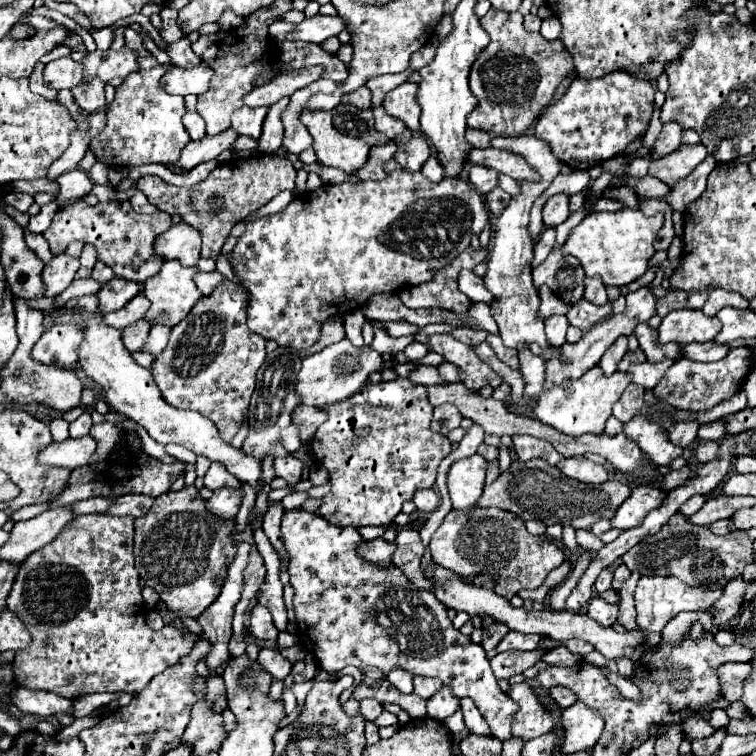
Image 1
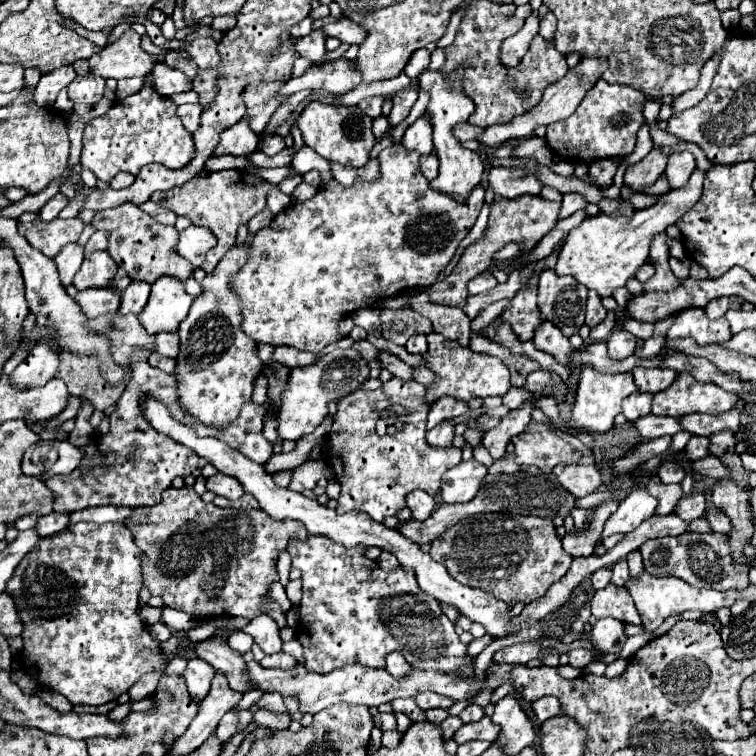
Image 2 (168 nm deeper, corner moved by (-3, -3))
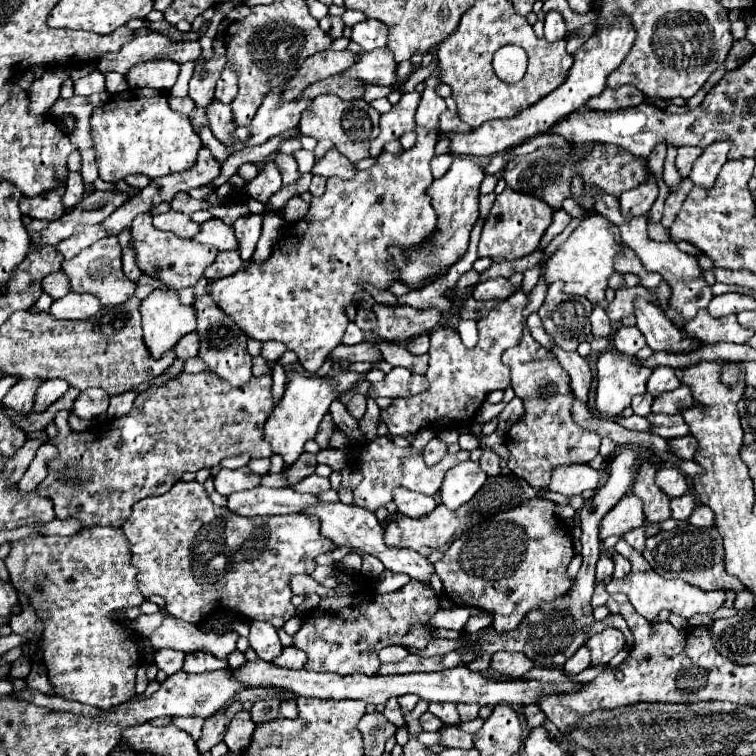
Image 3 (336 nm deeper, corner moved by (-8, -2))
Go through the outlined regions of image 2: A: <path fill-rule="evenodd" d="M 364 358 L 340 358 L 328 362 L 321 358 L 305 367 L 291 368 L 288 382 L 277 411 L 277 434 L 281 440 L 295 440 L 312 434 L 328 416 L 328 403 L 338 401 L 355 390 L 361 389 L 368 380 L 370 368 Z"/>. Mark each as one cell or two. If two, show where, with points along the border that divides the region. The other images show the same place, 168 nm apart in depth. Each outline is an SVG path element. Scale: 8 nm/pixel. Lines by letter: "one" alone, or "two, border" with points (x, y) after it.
A: one

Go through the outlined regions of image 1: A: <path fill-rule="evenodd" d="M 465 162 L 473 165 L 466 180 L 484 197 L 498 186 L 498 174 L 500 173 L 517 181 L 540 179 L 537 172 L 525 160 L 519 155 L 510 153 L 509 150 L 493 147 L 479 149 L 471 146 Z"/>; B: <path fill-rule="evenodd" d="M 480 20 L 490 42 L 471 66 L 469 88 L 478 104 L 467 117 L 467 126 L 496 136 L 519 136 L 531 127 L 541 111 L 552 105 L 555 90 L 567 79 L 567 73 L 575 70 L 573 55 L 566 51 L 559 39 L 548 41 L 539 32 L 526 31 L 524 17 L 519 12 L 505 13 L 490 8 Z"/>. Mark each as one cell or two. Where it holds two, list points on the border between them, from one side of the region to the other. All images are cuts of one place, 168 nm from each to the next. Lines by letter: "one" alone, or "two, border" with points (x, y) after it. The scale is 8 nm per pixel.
A: two, border (473, 165), (490, 166), (498, 173)
B: one

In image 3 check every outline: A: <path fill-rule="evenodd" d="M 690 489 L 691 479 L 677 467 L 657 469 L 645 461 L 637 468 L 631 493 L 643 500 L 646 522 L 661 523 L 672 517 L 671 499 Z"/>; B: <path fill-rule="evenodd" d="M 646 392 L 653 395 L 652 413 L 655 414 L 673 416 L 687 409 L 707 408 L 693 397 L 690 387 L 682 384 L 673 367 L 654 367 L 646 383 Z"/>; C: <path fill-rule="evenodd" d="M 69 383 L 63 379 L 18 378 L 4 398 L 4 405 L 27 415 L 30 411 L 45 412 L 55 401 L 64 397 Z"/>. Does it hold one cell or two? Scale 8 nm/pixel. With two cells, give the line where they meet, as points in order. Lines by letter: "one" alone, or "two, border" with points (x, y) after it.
A: two, border (658, 469), (655, 474), (656, 484), (668, 496), (672, 497)
B: two, border (681, 384), (672, 390), (666, 390), (653, 397)
C: two, border (44, 380), (35, 391), (31, 410)

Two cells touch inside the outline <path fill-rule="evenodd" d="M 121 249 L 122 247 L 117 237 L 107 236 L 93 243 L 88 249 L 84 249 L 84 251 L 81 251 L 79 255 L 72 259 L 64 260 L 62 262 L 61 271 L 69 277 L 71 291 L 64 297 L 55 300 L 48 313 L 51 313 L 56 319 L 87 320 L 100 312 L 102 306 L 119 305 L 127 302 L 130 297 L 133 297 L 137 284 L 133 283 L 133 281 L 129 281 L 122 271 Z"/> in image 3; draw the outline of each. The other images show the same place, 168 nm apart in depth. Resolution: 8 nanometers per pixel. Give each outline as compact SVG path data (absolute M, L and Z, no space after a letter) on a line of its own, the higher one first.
M107 236L93 243L79 255L62 262L61 271L69 277L71 291L93 294L99 297L102 306L119 305L133 297L137 284L129 281L122 271L122 247L117 237Z
M70 291L54 301L48 313L56 319L87 320L102 309L99 297L93 294L79 294Z

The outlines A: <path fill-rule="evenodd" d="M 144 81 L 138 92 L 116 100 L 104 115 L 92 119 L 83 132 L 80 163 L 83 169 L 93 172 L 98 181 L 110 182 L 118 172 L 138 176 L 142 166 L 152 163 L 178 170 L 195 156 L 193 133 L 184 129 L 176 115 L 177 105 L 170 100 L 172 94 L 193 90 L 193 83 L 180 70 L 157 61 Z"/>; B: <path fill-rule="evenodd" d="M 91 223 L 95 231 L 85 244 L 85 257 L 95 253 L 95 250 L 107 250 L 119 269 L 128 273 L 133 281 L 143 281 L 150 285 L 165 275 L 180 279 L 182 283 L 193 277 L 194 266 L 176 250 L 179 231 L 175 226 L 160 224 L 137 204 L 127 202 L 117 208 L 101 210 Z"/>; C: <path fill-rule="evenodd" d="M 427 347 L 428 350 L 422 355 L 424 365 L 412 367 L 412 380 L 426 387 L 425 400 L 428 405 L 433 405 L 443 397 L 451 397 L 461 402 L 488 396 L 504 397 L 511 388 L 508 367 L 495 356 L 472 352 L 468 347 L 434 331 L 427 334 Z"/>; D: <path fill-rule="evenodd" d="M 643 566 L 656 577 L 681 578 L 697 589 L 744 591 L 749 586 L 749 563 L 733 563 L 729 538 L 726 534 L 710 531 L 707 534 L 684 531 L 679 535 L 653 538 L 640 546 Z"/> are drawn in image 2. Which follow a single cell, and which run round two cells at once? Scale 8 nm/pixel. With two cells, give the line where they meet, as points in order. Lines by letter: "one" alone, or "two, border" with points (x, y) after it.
A: two, border (150, 75), (150, 83), (154, 89), (163, 96), (169, 97)
B: two, border (95, 231), (104, 230), (108, 234), (107, 249)
C: two, border (423, 365), (434, 375), (433, 382), (426, 387)
D: one

